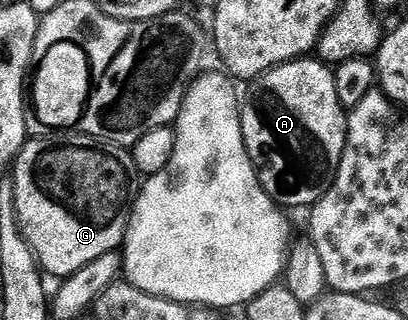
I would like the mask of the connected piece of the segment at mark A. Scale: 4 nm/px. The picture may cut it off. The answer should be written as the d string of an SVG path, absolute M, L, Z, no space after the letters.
M318 59L287 61L263 74L250 89L251 94L245 97L241 105L243 142L251 162L255 164L263 190L274 199L276 205L287 211L306 210L316 205L337 179L347 142L347 113L341 99L337 99L332 66L324 65Z

